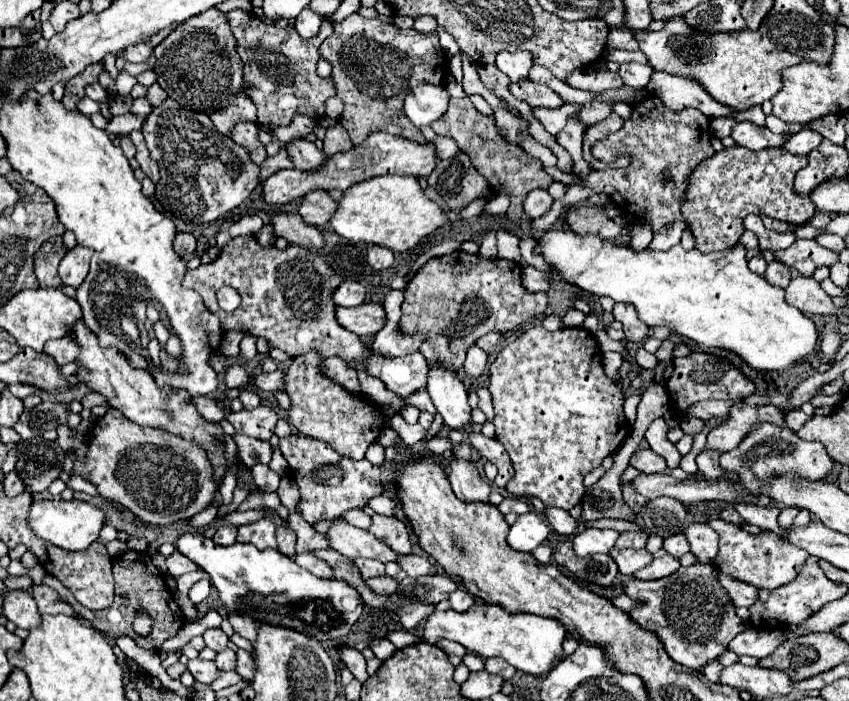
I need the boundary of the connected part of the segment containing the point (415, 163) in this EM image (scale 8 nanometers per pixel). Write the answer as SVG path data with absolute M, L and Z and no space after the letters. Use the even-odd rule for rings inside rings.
M372 132L360 146L354 146L352 150L334 154L332 158L326 158L322 168L318 170L278 170L276 174L272 174L262 186L264 186L264 202L266 204L288 204L292 200L302 198L304 194L312 192L312 190L346 190L348 186L362 182L366 178L374 178L380 174L400 174L400 176L414 176L414 178L426 178L430 176L430 172L434 170L438 162L436 156L436 148L432 142L426 144L418 144L388 132Z

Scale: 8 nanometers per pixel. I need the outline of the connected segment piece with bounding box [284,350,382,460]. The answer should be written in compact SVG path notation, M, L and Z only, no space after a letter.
M316 350L304 354L304 356L298 356L290 362L290 366L286 368L286 374L284 374L284 390L286 394L290 396L290 410L288 410L288 422L298 428L300 434L304 436L310 436L310 438L316 438L316 440L324 440L326 444L330 444L340 456L348 456L352 460L362 460L364 458L364 452L368 450L368 446L378 438L380 430L382 430L382 420L378 418L378 414L372 410L370 402L364 398L364 396L354 396L350 394L348 390L344 390L342 386L338 386L336 382L324 378L318 370L318 362L320 362L320 354Z

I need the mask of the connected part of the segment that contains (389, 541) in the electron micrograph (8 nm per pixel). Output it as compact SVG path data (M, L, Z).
M372 514L372 524L368 526L368 532L374 534L378 540L382 540L396 554L410 554L410 550L412 550L410 538L408 538L408 528L396 518Z

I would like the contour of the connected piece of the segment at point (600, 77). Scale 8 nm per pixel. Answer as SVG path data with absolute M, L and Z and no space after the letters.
M606 70L596 72L594 92L602 92L602 90L608 90L608 88L622 88L622 86L624 86L624 82L618 74L612 74L612 72L606 72Z

